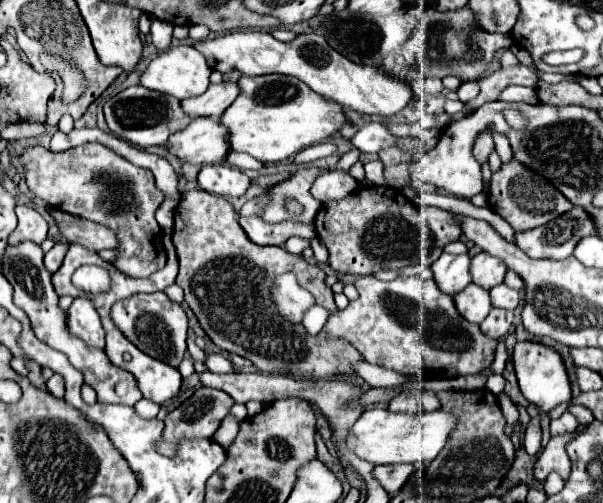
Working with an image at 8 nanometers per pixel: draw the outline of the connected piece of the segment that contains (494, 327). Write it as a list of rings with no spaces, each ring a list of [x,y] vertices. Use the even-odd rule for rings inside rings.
[[[492,309],[488,313],[488,317],[480,323],[480,329],[484,335],[492,337],[492,339],[502,339],[510,325],[514,321],[514,313],[512,311],[504,311],[504,309]]]

